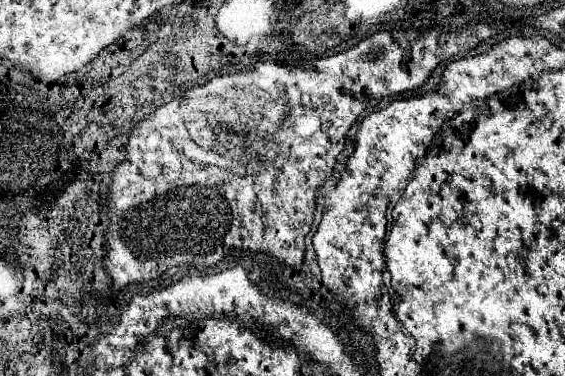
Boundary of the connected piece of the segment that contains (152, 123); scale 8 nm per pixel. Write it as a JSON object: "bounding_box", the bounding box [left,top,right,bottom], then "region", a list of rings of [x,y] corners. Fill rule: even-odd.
{"bounding_box":[101,22,491,295],"region":[[[484,22],[467,25],[463,28],[463,31],[457,31],[457,33],[441,33],[441,31],[435,31],[435,29],[433,31],[417,31],[417,29],[381,31],[381,33],[375,33],[371,37],[363,39],[361,43],[357,43],[355,47],[351,47],[347,51],[341,51],[341,53],[325,57],[325,59],[315,59],[313,65],[311,62],[307,64],[292,62],[284,65],[279,65],[277,61],[255,63],[255,67],[249,69],[249,71],[235,71],[235,73],[213,77],[211,81],[207,81],[203,85],[195,85],[183,97],[175,97],[169,103],[159,105],[147,119],[135,123],[133,131],[129,131],[127,143],[123,145],[125,157],[113,169],[111,181],[109,181],[109,187],[107,187],[107,193],[109,193],[109,199],[107,199],[107,205],[109,205],[109,213],[107,213],[109,227],[105,231],[105,237],[107,237],[107,255],[103,257],[101,265],[105,267],[105,271],[109,273],[109,277],[113,281],[111,293],[117,295],[123,287],[127,287],[131,283],[141,283],[141,281],[147,281],[147,279],[157,279],[169,267],[177,267],[177,265],[183,265],[183,263],[191,263],[195,267],[213,267],[231,249],[247,249],[247,251],[267,253],[267,255],[275,257],[283,267],[301,269],[303,257],[305,257],[305,237],[311,231],[313,213],[315,213],[315,205],[317,205],[317,191],[321,189],[321,185],[325,183],[325,179],[333,173],[335,161],[337,161],[339,153],[345,147],[345,133],[351,129],[351,125],[357,121],[357,117],[363,113],[363,109],[367,107],[369,97],[379,99],[379,97],[397,95],[397,93],[403,93],[403,91],[417,89],[417,87],[421,87],[427,81],[429,73],[443,59],[449,59],[449,57],[459,55],[459,53],[468,53],[468,46],[469,49],[473,49],[473,47],[479,45],[481,40],[490,38],[491,36],[491,27]]]}

